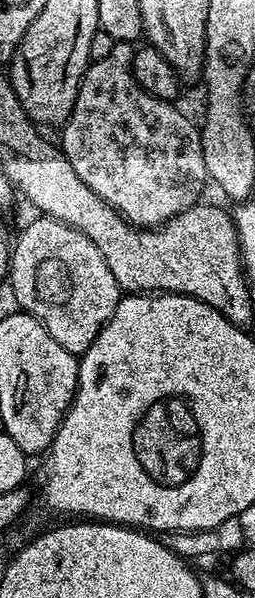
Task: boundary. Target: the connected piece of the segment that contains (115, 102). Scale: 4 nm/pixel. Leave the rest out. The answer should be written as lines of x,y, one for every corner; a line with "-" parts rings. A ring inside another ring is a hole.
116,42
102,61
89,62
74,109
62,124
64,136
58,139
58,143
66,161
74,167
74,173
78,173
78,177
102,197
102,201
109,203
131,226
155,229
201,202
203,195
200,194
204,186
209,186
210,180
200,140
201,128
192,124
175,107
175,102
154,97
138,85
132,72
133,50
133,44

